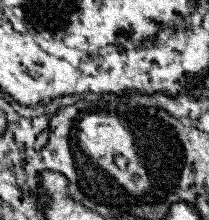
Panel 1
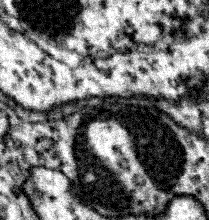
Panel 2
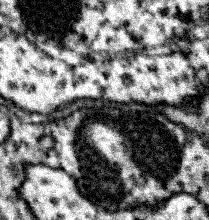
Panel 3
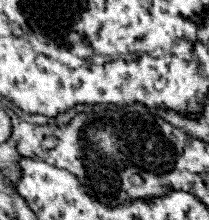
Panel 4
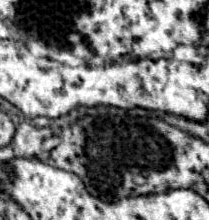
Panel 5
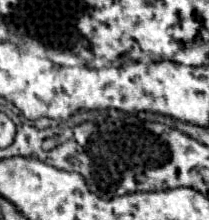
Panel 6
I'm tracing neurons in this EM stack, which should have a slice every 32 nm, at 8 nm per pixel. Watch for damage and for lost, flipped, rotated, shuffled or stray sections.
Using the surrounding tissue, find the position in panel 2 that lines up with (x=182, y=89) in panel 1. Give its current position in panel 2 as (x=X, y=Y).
(x=181, y=90)

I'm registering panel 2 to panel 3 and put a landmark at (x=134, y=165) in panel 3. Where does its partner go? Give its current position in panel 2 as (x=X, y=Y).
(x=136, y=166)

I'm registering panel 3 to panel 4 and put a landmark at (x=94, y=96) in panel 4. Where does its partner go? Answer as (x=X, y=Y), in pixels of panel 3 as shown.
(x=95, y=94)

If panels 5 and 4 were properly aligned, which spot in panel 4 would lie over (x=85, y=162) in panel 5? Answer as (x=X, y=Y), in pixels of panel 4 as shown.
(x=85, y=163)

